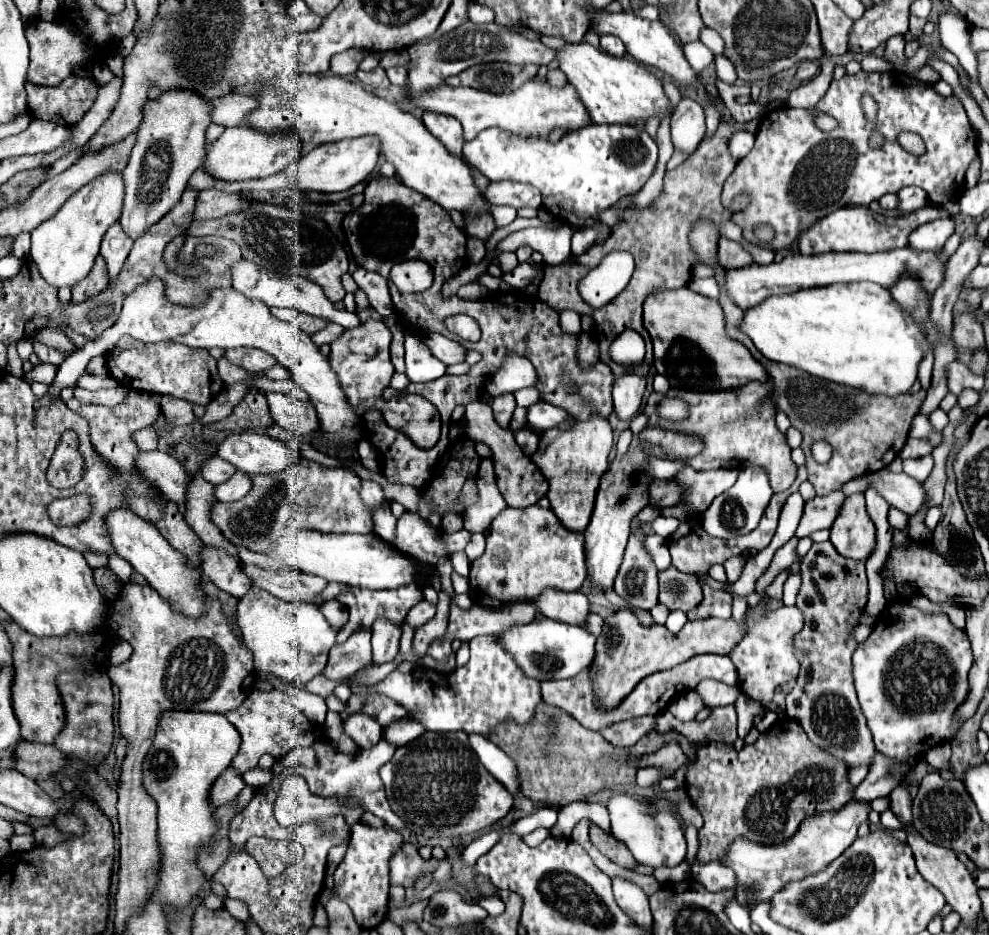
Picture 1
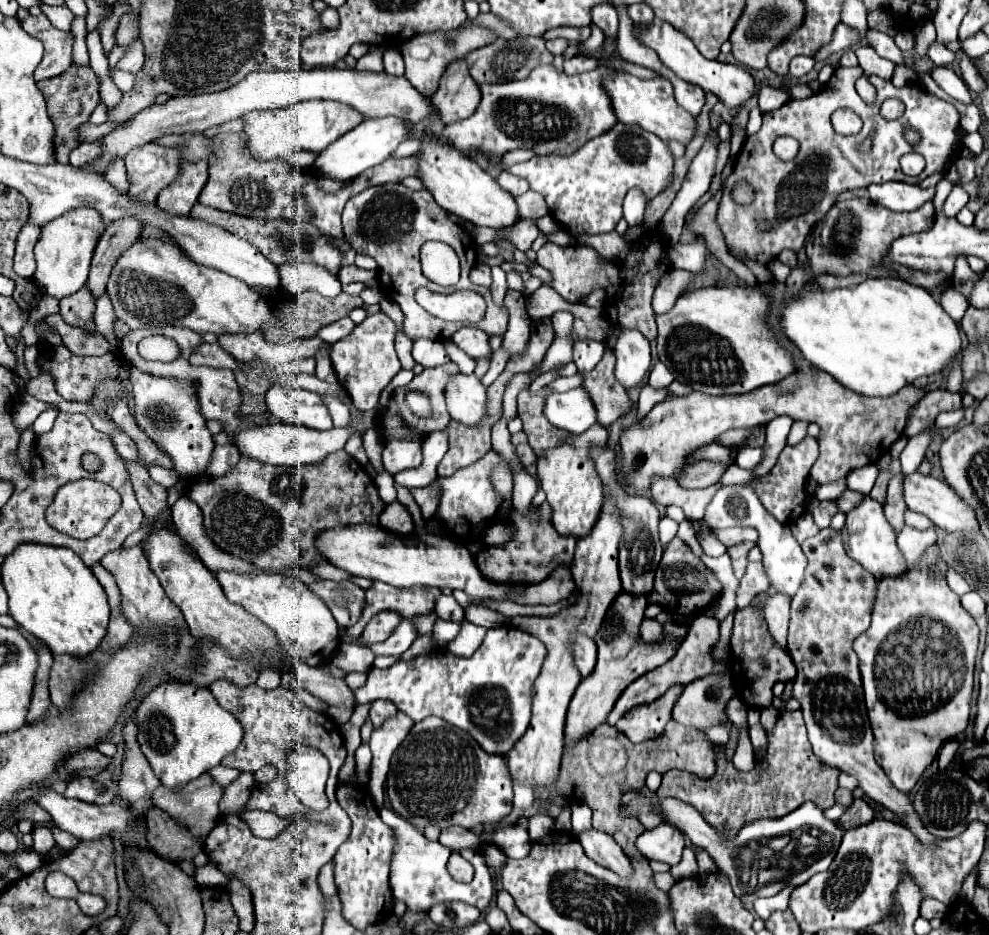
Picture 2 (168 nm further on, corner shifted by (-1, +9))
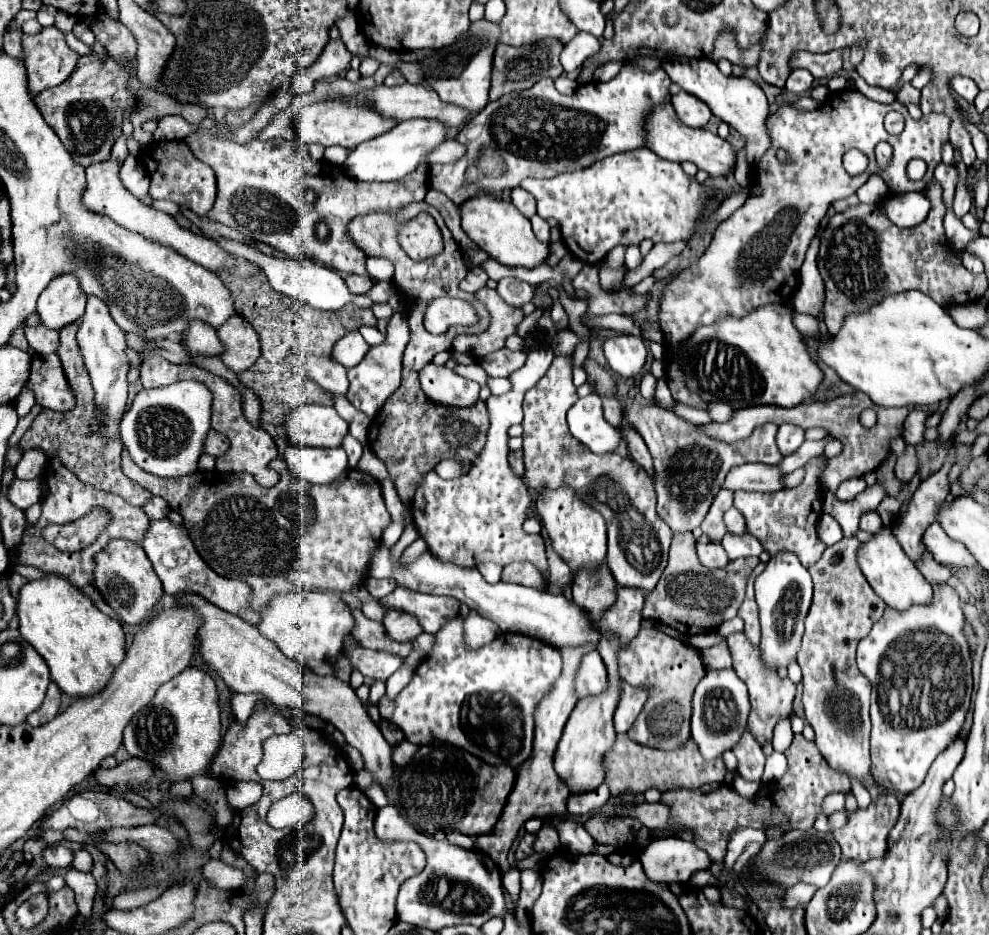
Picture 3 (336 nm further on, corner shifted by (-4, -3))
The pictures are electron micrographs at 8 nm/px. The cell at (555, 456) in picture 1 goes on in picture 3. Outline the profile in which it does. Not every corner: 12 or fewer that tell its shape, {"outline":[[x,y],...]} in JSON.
{"outline":[[569,486],[545,488],[537,514],[577,572],[607,554],[607,526]]}

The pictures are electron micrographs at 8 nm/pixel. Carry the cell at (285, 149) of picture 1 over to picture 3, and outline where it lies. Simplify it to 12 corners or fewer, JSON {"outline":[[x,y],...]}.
{"outline":[[319,102],[293,120],[301,144],[353,150],[395,126],[369,106]]}

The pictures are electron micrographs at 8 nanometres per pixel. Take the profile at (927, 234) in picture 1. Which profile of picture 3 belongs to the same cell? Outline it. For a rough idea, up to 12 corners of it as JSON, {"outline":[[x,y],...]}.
{"outline":[[963,161],[957,166],[959,182],[955,188],[953,210],[963,218],[971,206],[973,196],[965,186],[967,166]]}

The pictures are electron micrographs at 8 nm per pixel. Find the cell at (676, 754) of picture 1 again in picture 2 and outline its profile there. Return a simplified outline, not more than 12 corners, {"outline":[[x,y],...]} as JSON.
{"outline":[[784,712],[764,758],[738,772],[662,776],[658,796],[724,832],[834,804],[838,768],[810,750],[802,712]]}

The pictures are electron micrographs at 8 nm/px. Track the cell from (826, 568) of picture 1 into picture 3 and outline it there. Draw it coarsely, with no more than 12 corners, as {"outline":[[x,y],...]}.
{"outline":[[857,538],[809,568],[797,654],[805,718],[833,770],[877,786],[871,684],[855,650],[883,616]]}

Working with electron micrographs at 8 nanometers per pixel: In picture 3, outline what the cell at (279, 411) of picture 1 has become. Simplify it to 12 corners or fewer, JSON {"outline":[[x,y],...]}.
{"outline":[[303,404],[283,424],[291,444],[337,448],[347,422],[333,406]]}

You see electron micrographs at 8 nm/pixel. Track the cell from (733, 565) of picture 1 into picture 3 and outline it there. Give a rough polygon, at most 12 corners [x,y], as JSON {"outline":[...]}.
{"outline":[[691,532],[669,564],[643,618],[683,636],[737,616],[759,558],[699,564]]}

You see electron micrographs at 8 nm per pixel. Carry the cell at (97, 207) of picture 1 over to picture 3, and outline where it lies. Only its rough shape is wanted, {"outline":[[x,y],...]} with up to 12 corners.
{"outline":[[59,274],[37,300],[43,326],[61,330],[85,312],[77,276]]}

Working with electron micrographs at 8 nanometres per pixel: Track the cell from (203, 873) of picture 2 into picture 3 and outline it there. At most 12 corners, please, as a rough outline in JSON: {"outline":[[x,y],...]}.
{"outline":[[211,858],[203,878],[217,890],[239,888],[245,882],[241,870]]}

